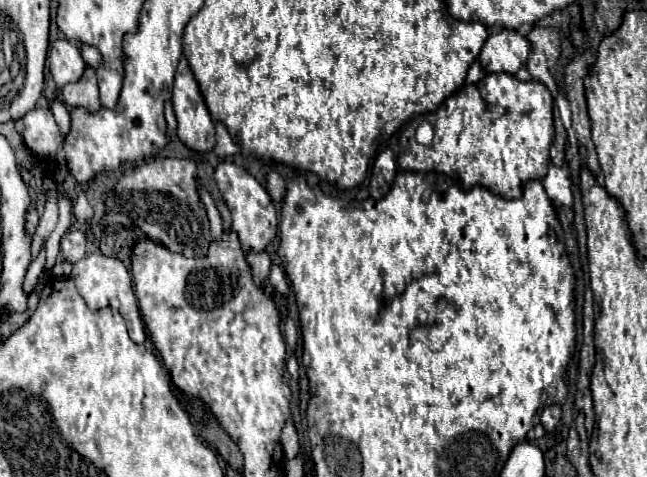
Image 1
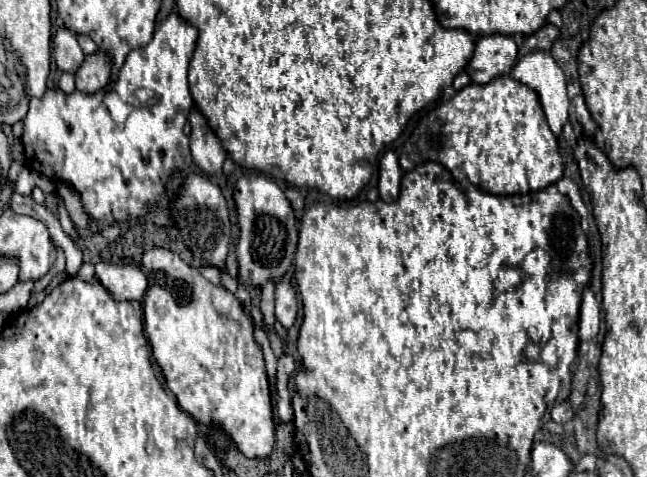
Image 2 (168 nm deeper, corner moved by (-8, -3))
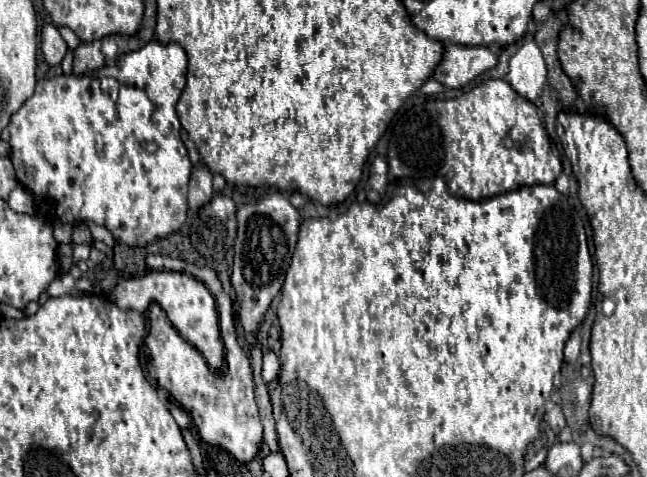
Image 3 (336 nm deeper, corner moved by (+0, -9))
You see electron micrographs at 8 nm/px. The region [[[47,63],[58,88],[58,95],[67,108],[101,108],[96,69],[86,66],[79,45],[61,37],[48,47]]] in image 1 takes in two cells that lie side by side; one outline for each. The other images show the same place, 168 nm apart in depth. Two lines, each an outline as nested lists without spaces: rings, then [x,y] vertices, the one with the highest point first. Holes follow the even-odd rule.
[[[64,37],[57,39],[48,47],[47,63],[58,91],[67,83],[74,83],[74,80],[80,79],[86,69],[79,45],[71,44]]]
[[[86,66],[80,79],[67,83],[58,95],[67,108],[85,107],[88,111],[98,111],[101,103],[97,80],[96,69]]]

